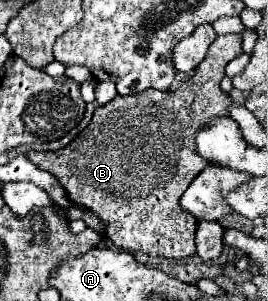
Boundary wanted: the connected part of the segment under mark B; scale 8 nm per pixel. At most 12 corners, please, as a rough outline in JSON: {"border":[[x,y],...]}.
{"border":[[241,34],[179,90],[97,106],[65,148],[25,152],[117,248],[193,256],[179,198],[227,114]]}

